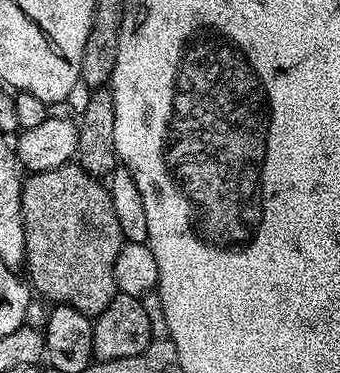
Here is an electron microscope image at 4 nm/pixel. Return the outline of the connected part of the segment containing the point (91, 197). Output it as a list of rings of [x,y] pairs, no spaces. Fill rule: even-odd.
[[[67,164],[50,171],[29,173],[22,182],[22,216],[24,217],[24,235],[26,236],[24,266],[26,271],[28,270],[26,278],[30,283],[31,289],[41,299],[47,300],[46,298],[49,298],[49,303],[78,308],[78,312],[89,316],[95,316],[104,311],[110,304],[110,300],[114,300],[114,296],[118,292],[116,281],[114,280],[114,260],[118,260],[118,252],[123,248],[126,241],[122,228],[118,224],[118,216],[114,216],[114,204],[107,185],[99,177],[88,174],[79,164]]]

